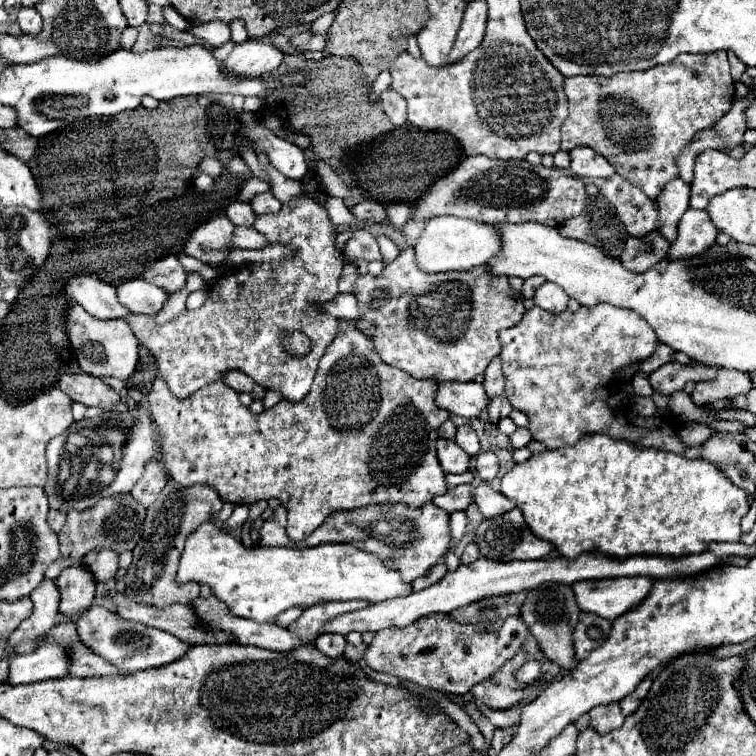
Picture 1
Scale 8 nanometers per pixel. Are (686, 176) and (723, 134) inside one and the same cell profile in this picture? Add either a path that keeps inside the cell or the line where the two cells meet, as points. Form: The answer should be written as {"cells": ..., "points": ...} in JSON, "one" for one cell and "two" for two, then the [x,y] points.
{"cells":"one","points":[[688,156]]}

